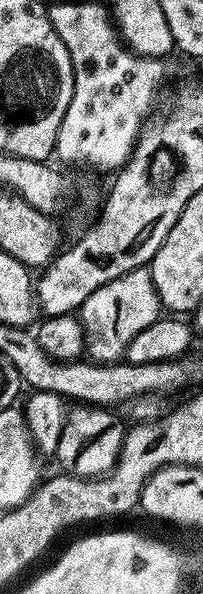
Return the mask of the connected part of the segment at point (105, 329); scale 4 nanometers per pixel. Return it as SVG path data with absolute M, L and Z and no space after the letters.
M148 267L136 268L95 290L79 309L79 319L85 331L85 350L90 361L112 364L125 355L127 346L143 330L150 328L162 315L161 300Z

